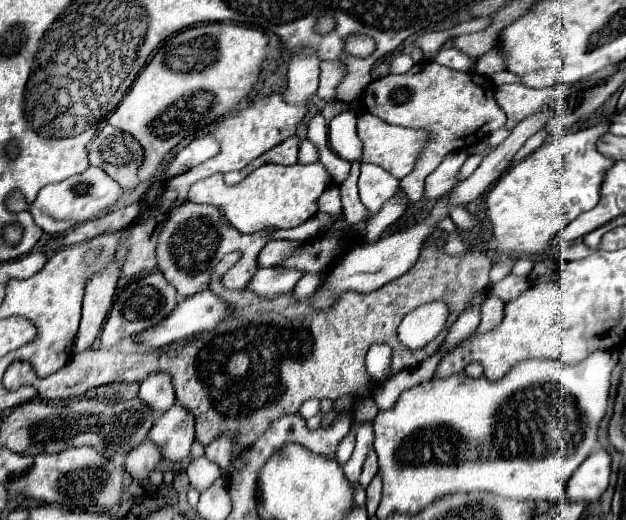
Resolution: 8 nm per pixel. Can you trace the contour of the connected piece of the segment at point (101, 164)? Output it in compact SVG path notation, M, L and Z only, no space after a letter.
M105 125L89 145L89 161L111 175L123 189L133 189L139 183L137 167L143 161L143 149L129 133Z

